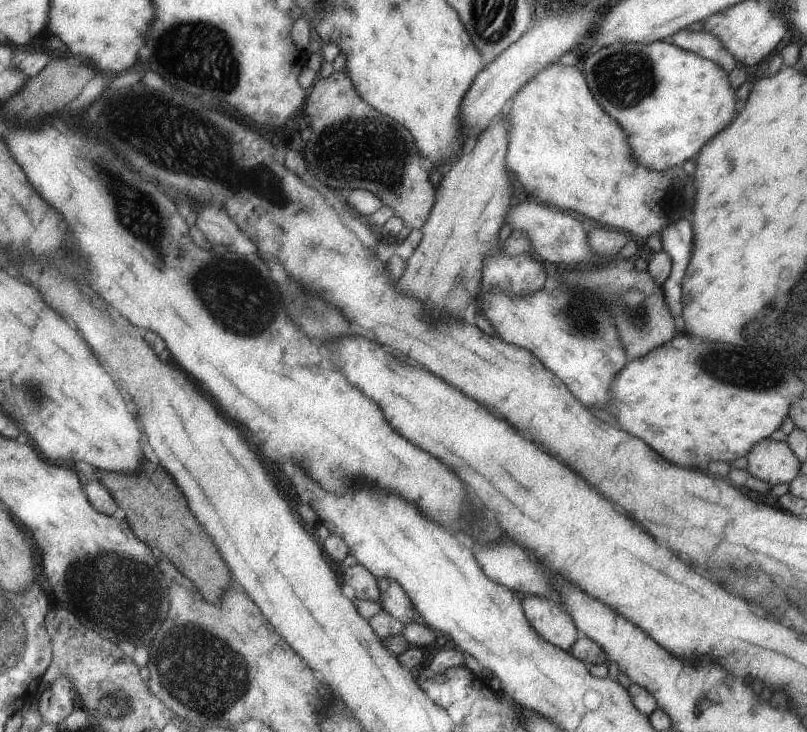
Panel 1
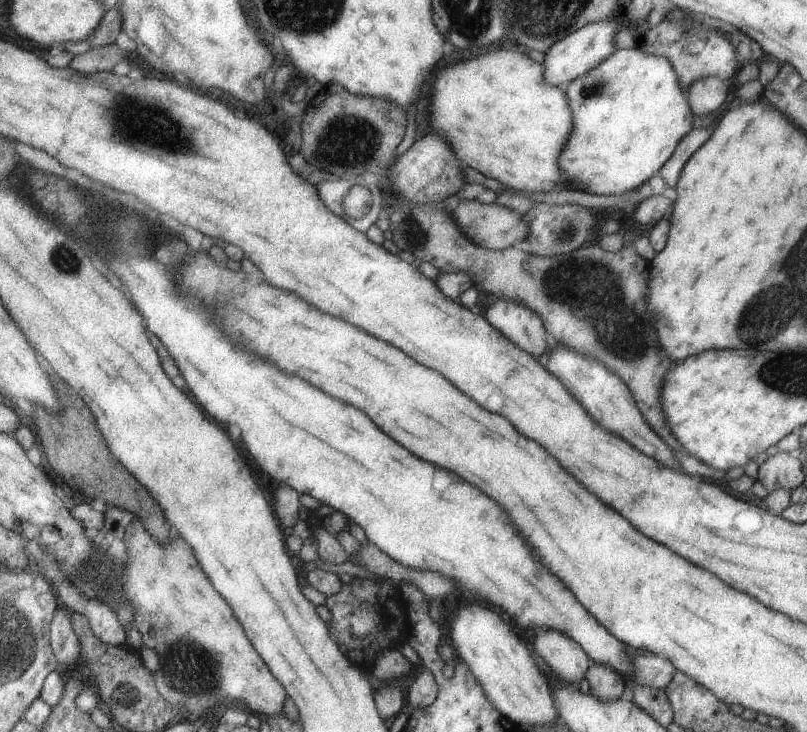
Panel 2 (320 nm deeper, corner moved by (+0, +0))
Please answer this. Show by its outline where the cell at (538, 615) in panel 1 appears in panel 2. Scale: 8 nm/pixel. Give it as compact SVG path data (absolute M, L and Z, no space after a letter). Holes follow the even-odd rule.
M536 630L533 644L534 652L539 655L548 670L561 681L577 686L585 678L592 660L583 649L569 637L560 632Z

